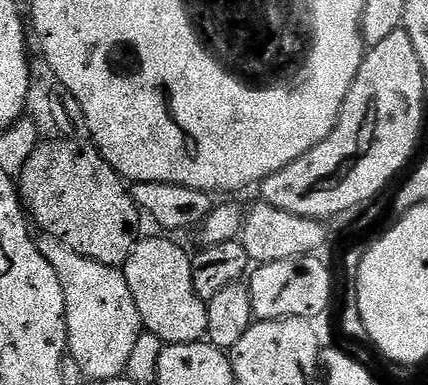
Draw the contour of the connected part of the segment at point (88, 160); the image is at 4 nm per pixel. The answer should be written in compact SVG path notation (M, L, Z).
M44 139L29 154L29 162L17 177L19 198L26 215L33 221L34 227L44 236L51 236L79 256L101 262L110 268L122 269L124 262L133 254L141 239L139 219L141 213L131 197L131 188L122 176L109 166L94 143L81 140Z

